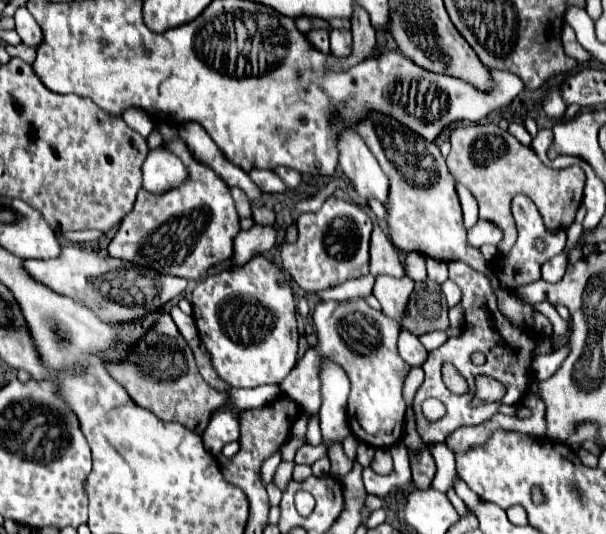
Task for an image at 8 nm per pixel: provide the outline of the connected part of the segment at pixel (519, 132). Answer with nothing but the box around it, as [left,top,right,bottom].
[508,123,532,145]

